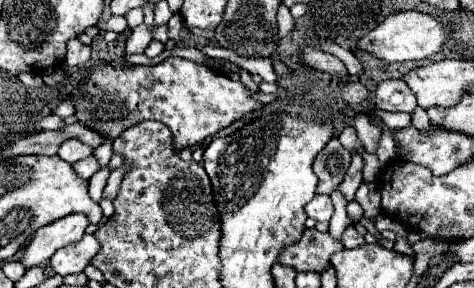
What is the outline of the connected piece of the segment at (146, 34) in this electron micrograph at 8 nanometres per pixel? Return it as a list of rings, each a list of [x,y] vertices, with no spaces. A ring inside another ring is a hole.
[[[145,24],[133,28],[133,34],[130,35],[127,44],[125,44],[125,54],[141,54],[149,46],[151,40],[153,40],[151,28],[147,28]]]

